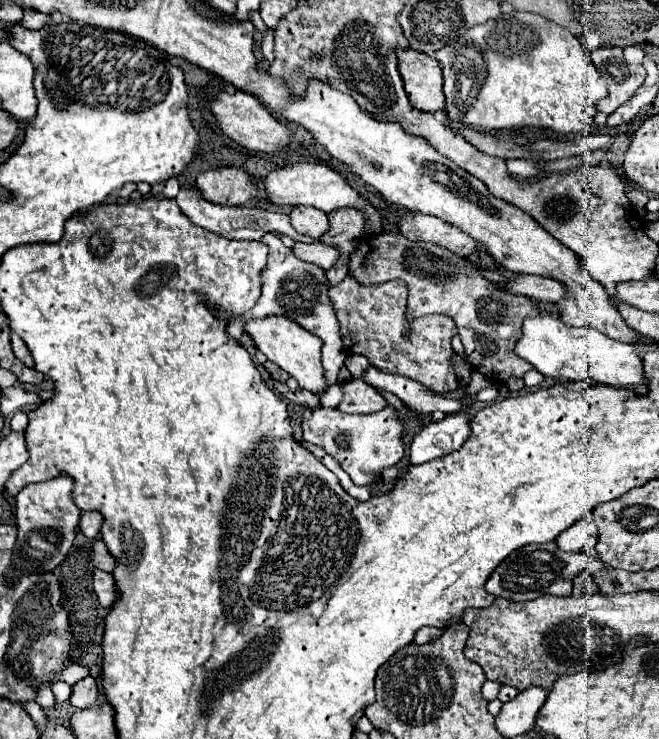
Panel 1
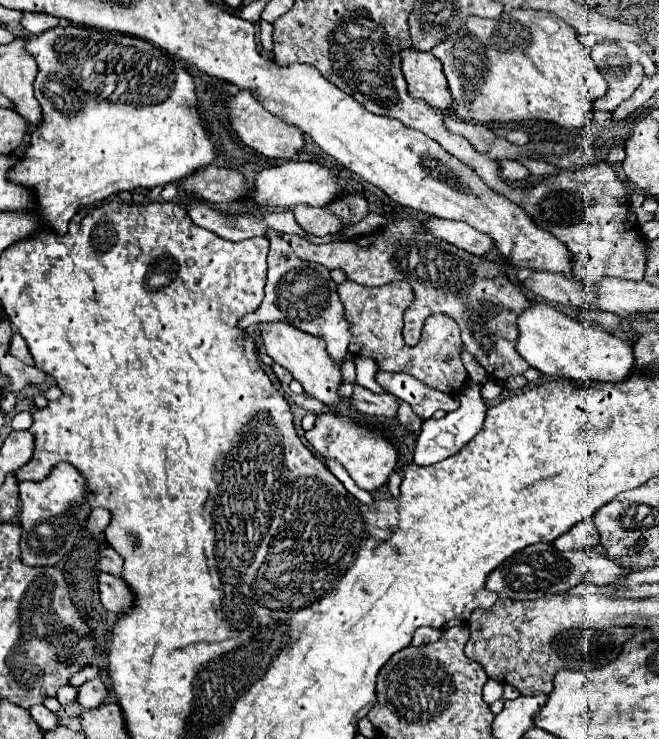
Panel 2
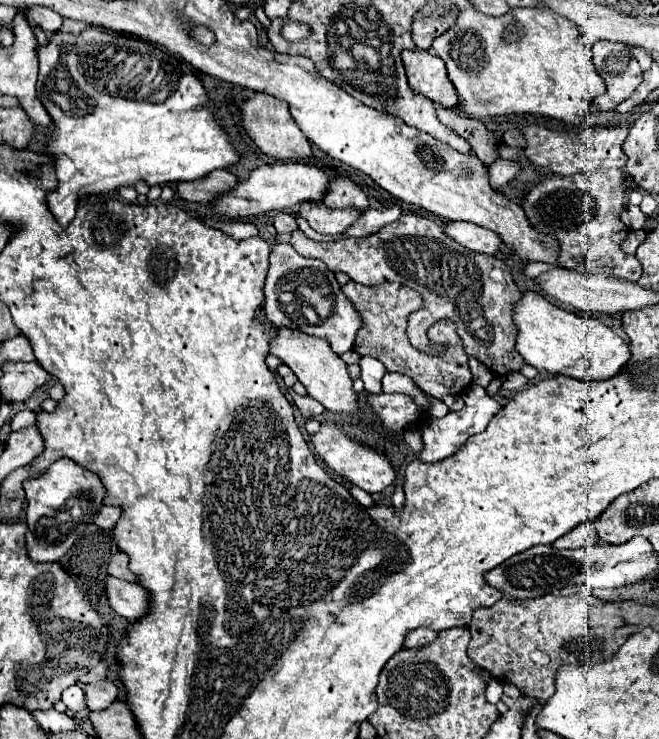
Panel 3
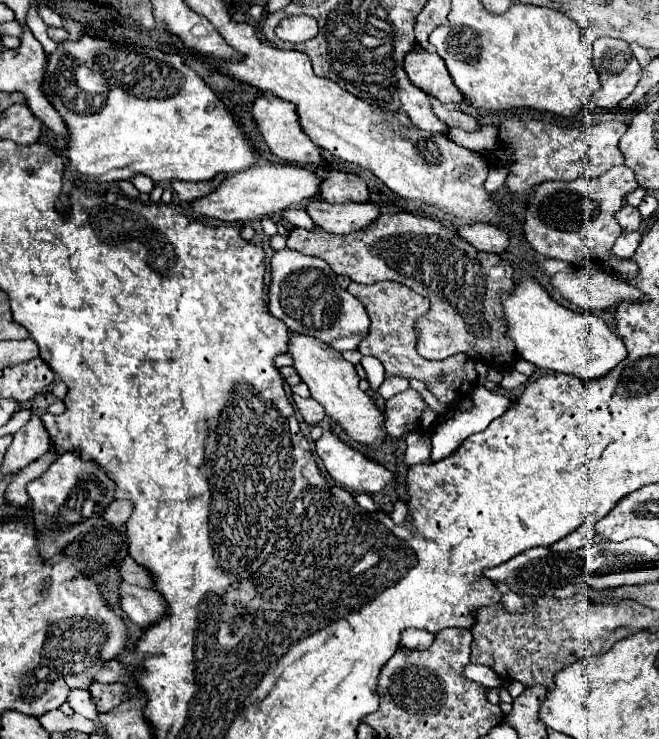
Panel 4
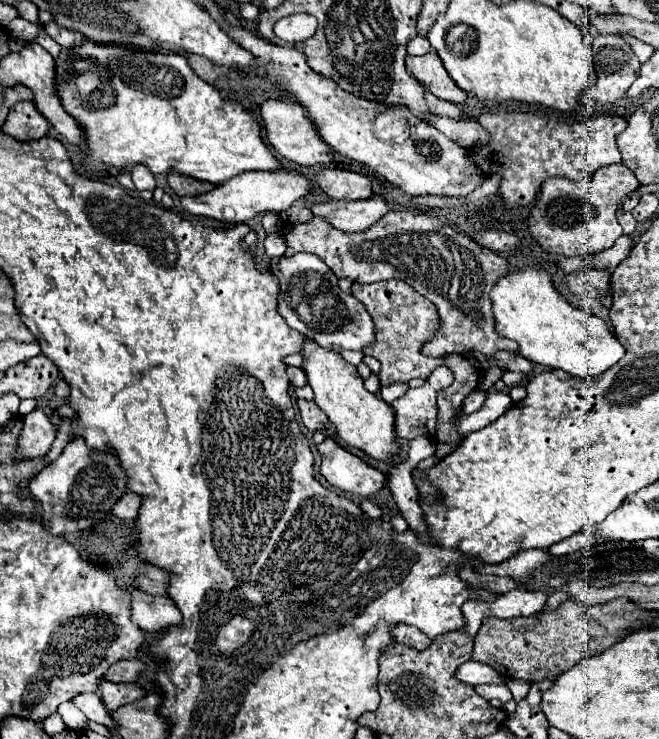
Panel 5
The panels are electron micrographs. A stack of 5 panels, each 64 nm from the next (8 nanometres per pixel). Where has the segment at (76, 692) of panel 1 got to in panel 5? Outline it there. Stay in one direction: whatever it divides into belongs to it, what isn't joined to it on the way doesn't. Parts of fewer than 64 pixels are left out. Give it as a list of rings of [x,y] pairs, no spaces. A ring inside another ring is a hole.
[[[104,682],[98,688],[98,694],[102,696],[106,708],[110,712],[118,710],[122,704],[130,704],[134,700],[140,700],[146,696],[146,690],[140,688],[138,684],[114,684],[114,682]]]

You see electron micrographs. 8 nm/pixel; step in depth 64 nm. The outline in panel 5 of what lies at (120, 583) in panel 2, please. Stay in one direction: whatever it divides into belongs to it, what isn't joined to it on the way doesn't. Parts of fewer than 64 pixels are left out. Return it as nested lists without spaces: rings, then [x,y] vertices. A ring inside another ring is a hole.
[[[136,590],[132,598],[132,622],[146,632],[162,632],[178,626],[182,622],[182,614],[170,598],[150,596]]]

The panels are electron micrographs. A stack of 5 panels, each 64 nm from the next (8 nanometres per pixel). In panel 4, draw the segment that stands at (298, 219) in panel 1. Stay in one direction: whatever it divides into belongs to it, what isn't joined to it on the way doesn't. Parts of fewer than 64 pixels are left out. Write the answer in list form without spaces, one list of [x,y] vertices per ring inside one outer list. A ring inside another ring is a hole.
[[[312,200],[306,206],[312,220],[332,234],[350,234],[372,224],[380,216],[380,204],[376,202],[346,202],[330,204],[324,200]]]

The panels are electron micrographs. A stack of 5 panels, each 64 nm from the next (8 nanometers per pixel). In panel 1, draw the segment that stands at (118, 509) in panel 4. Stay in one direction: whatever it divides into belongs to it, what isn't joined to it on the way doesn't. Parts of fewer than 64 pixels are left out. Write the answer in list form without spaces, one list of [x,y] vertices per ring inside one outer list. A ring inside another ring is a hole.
[[[82,512],[80,530],[88,538],[96,538],[102,528],[102,514],[100,512]]]

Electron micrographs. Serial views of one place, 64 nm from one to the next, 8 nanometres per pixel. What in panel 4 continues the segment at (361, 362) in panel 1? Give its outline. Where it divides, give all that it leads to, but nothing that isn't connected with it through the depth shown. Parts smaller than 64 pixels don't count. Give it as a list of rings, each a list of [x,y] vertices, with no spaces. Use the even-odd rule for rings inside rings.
[[[364,356],[362,357],[362,366],[366,370],[366,378],[368,378],[372,390],[378,390],[378,386],[384,382],[384,368],[382,368],[382,364],[374,357]]]

